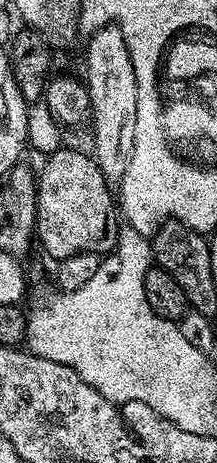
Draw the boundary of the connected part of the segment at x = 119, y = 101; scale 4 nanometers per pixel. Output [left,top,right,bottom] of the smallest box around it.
[82,25,138,183]

